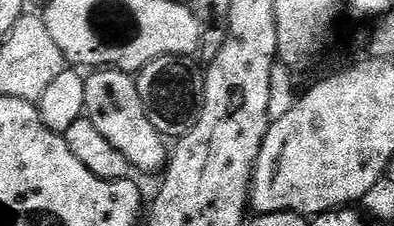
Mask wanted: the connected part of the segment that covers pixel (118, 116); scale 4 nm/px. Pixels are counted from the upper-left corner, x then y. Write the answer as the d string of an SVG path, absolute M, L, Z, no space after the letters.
M97 69L84 77L84 90L84 111L90 123L94 123L104 138L110 139L110 143L126 155L133 170L159 174L167 166L170 149L164 146L165 138L152 126L150 119L146 119L135 76L121 69Z

